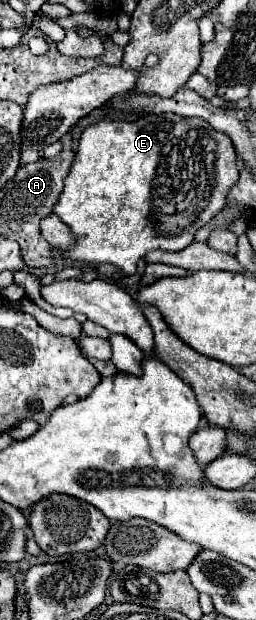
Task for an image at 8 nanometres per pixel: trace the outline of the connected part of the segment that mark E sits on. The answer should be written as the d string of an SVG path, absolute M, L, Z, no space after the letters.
M169 112L169 114L149 114L149 116L139 118L135 122L127 122L127 120L101 120L97 124L87 126L85 132L79 138L79 148L77 148L77 154L75 154L75 160L73 160L73 168L71 168L69 176L65 178L65 192L61 192L61 198L55 204L55 214L77 236L77 244L67 252L67 258L81 260L81 262L91 262L95 266L107 262L107 264L117 266L125 276L133 276L139 258L145 256L149 250L167 250L167 252L179 252L179 250L183 250L185 246L189 246L193 242L193 236L195 236L197 228L205 226L209 220L215 218L215 214L219 210L223 210L227 190L239 178L235 160L237 160L237 156L235 156L235 148L233 148L231 138L225 136L223 132L211 128L201 118L183 118L183 116L177 116L177 114L171 114Z

